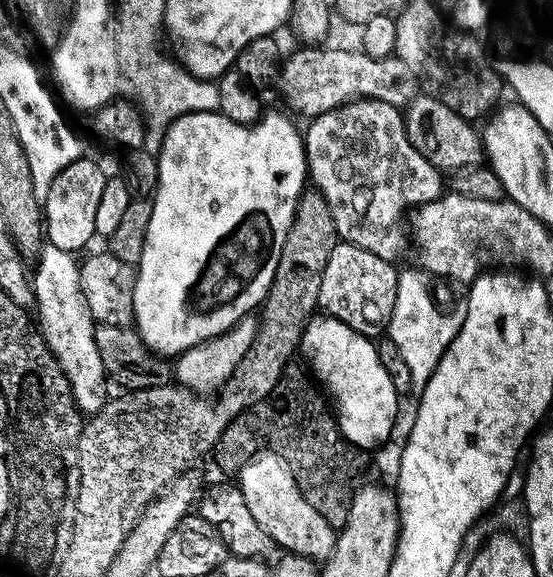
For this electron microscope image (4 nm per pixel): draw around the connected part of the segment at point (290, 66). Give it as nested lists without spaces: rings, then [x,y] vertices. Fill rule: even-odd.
[[[307,44],[302,48],[304,50],[295,50],[292,54],[290,51],[286,55],[277,86],[283,89],[284,98],[292,106],[290,109],[296,115],[304,114],[307,120],[356,99],[376,98],[406,108],[420,93],[420,75],[414,66],[398,56],[370,58],[355,48],[339,50],[320,48],[315,44]]]

